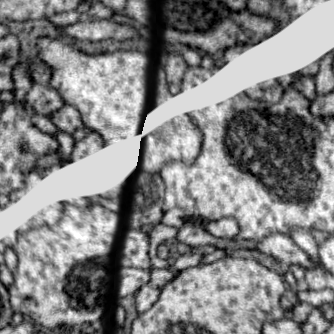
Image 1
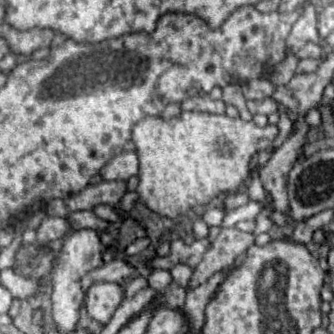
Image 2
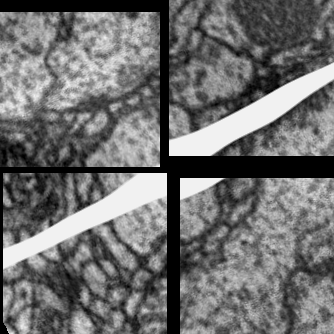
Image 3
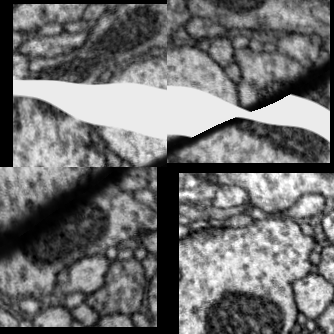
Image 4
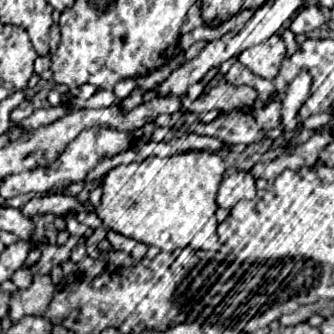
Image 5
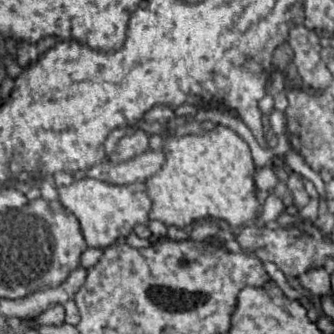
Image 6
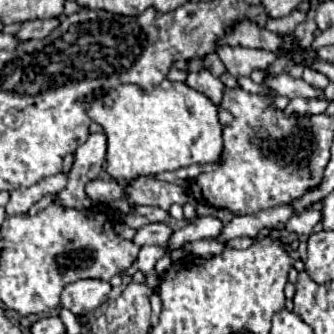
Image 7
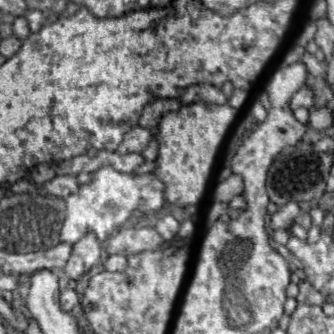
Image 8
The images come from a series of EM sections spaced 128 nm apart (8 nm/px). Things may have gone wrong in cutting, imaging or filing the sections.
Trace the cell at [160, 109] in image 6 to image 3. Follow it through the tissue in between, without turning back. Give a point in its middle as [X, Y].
[211, 243]

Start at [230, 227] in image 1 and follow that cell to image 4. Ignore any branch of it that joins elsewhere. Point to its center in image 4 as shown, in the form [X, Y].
[229, 196]

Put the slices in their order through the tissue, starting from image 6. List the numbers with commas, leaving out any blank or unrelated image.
6, 3, 8, 2, 5, 7, 4, 1

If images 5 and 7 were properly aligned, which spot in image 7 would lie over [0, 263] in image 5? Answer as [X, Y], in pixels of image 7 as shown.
[324, 56]

